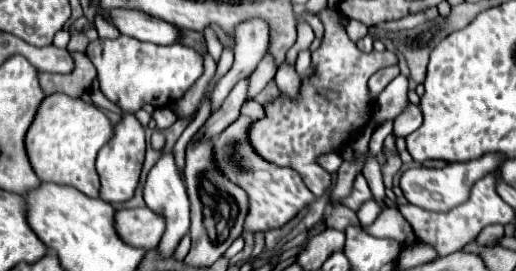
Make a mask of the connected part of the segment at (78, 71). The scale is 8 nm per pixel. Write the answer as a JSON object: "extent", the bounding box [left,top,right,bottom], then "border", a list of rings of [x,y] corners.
{"extent":[39,52,95,98],"border":[[[71,52],[75,68],[69,74],[49,74],[39,72],[39,86],[45,96],[61,92],[73,98],[81,98],[85,92],[89,92],[91,82],[95,78],[95,66],[89,62],[89,58],[83,52]]]}

